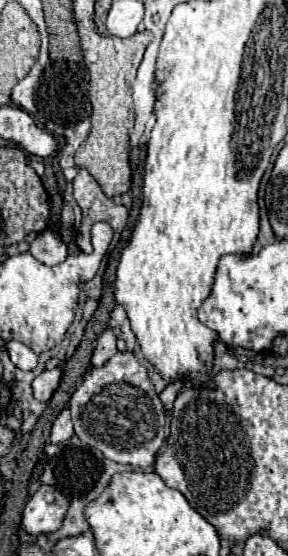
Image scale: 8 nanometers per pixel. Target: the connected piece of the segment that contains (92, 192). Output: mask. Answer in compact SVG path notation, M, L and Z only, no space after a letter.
M80 168L74 178L74 200L82 208L82 224L76 236L76 244L82 252L92 252L90 228L98 220L104 220L114 228L114 242L120 240L120 234L128 222L128 210L122 204L106 198L98 182L84 168Z

